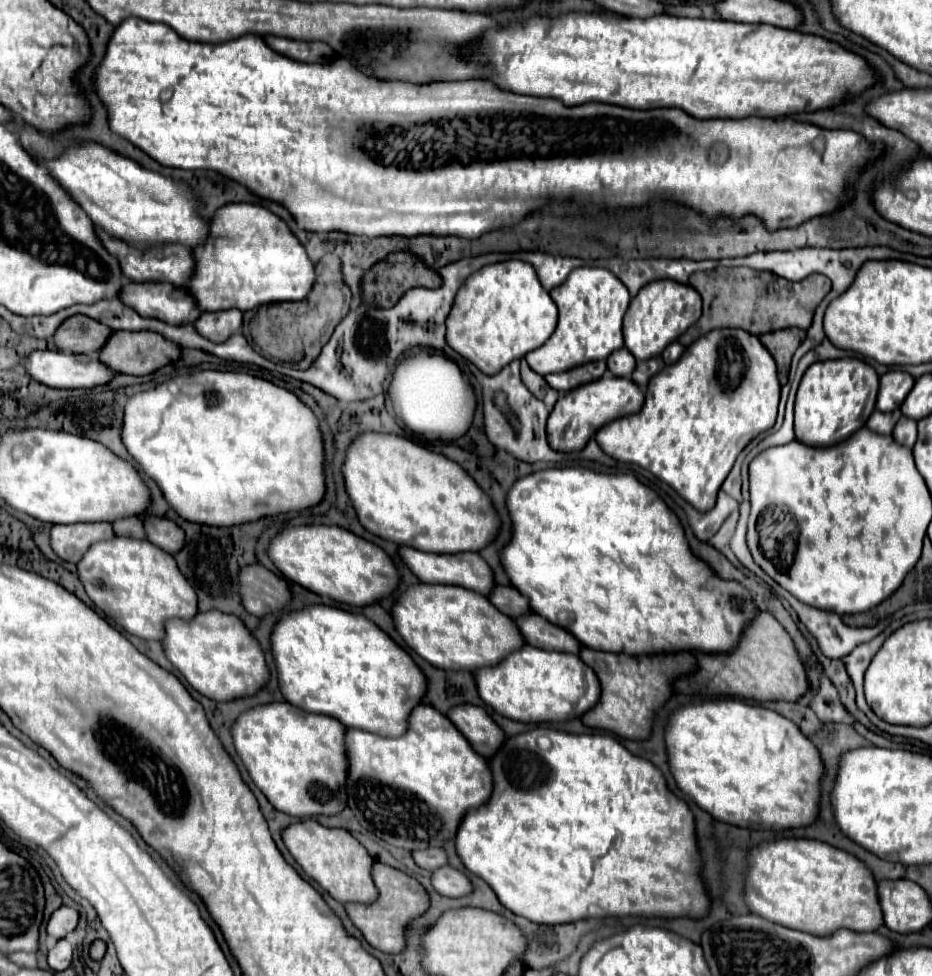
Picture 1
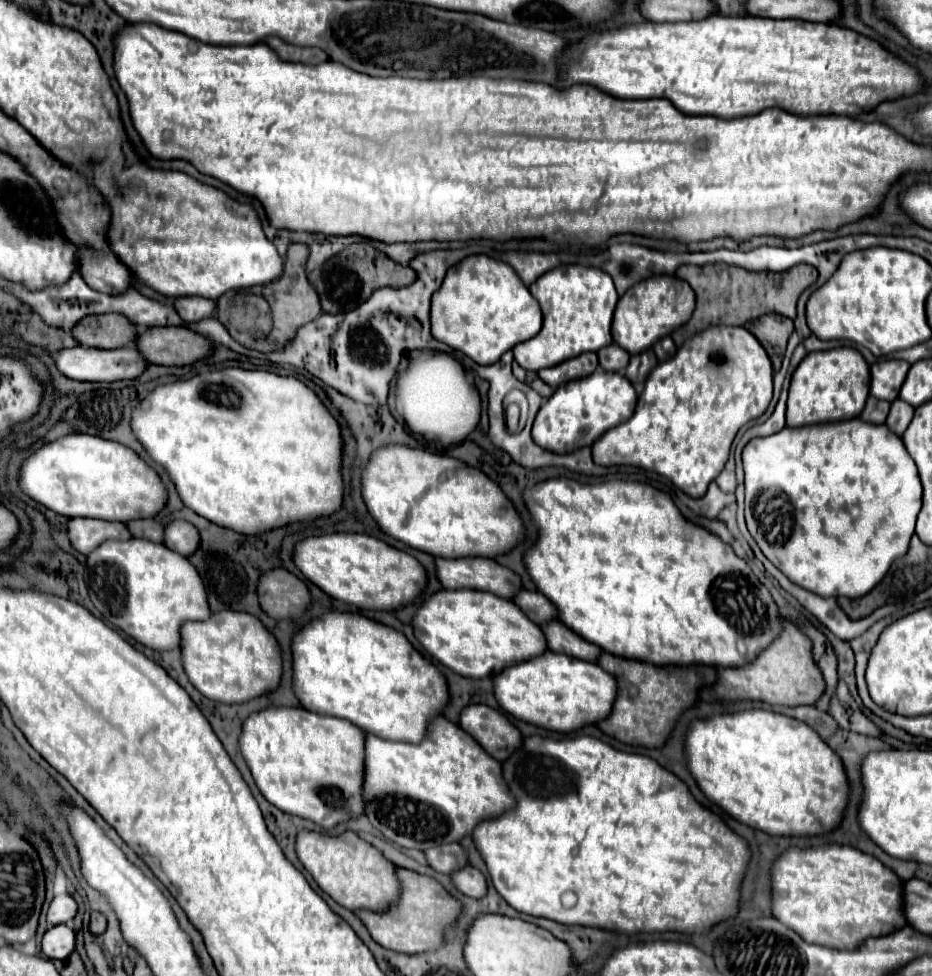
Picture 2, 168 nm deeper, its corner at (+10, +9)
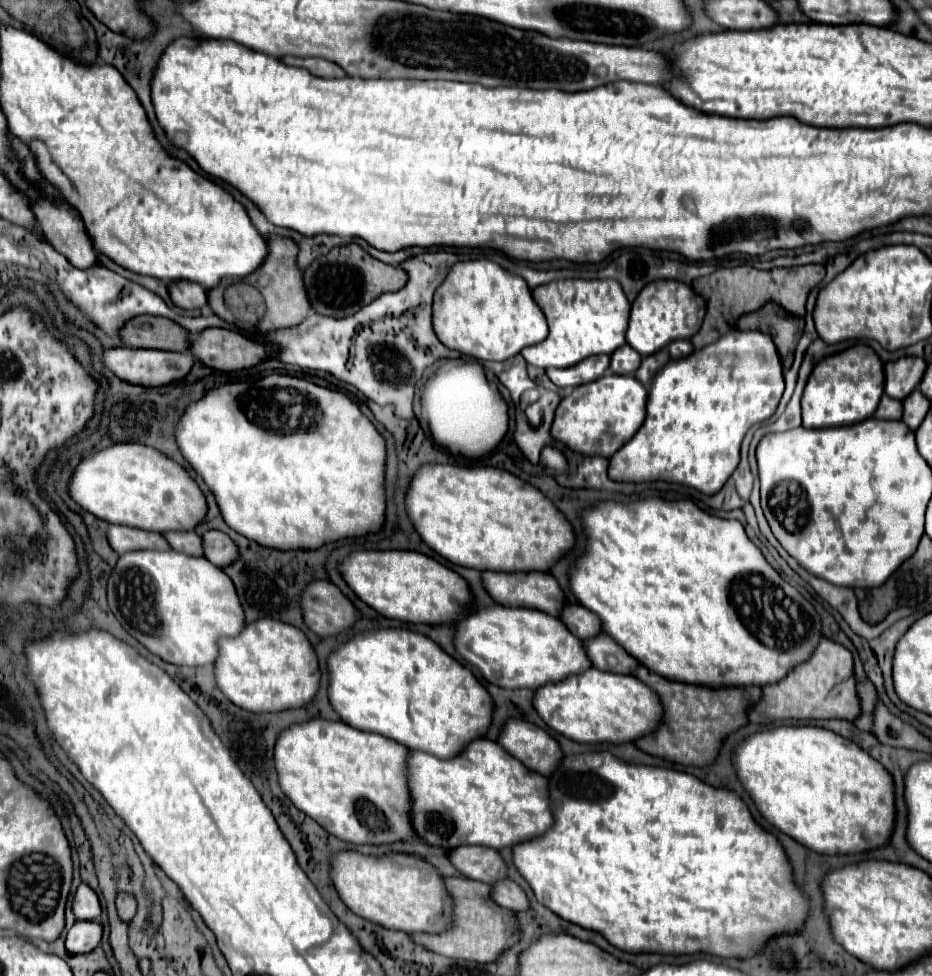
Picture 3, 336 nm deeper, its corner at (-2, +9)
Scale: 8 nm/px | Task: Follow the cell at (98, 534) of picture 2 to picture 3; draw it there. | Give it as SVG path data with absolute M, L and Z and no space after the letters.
M110 525L108 541L118 555L130 553L130 551L144 551L144 549L152 549L152 551L172 549L162 533L150 533L134 527L124 527L124 525Z

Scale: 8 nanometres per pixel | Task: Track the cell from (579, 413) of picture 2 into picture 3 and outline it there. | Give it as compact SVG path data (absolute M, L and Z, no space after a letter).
M604 375L598 381L576 387L560 401L552 425L552 435L582 455L612 457L644 423L646 397L648 393L638 379L630 375Z

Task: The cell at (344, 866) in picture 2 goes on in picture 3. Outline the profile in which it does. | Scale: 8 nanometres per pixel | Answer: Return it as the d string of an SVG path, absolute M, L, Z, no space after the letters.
M356 851L338 853L332 859L332 881L342 897L342 901L352 909L356 915L378 923L386 929L404 931L404 933L442 933L452 925L452 897L444 885L444 877L438 869L418 855L400 855L392 853L386 857L368 857Z

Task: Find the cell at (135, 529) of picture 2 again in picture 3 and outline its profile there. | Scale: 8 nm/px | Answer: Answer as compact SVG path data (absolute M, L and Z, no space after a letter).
M170 531L164 535L174 551L186 553L190 557L202 557L202 539L198 533L176 533Z

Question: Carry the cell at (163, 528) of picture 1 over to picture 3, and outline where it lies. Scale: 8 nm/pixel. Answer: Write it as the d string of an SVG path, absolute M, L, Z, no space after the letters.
M208 531L202 539L204 539L204 555L216 567L226 567L232 565L236 559L240 559L240 549L226 533Z

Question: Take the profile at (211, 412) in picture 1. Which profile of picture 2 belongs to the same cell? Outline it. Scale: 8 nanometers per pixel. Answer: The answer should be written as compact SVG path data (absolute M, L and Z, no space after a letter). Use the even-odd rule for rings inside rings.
M228 367L200 373L186 381L158 385L138 401L130 419L134 437L166 469L188 509L216 525L248 535L260 533L260 529L330 515L342 503L342 439L336 419L304 383L286 377L272 385L272 375L268 371ZM278 393L284 393L282 401Z

